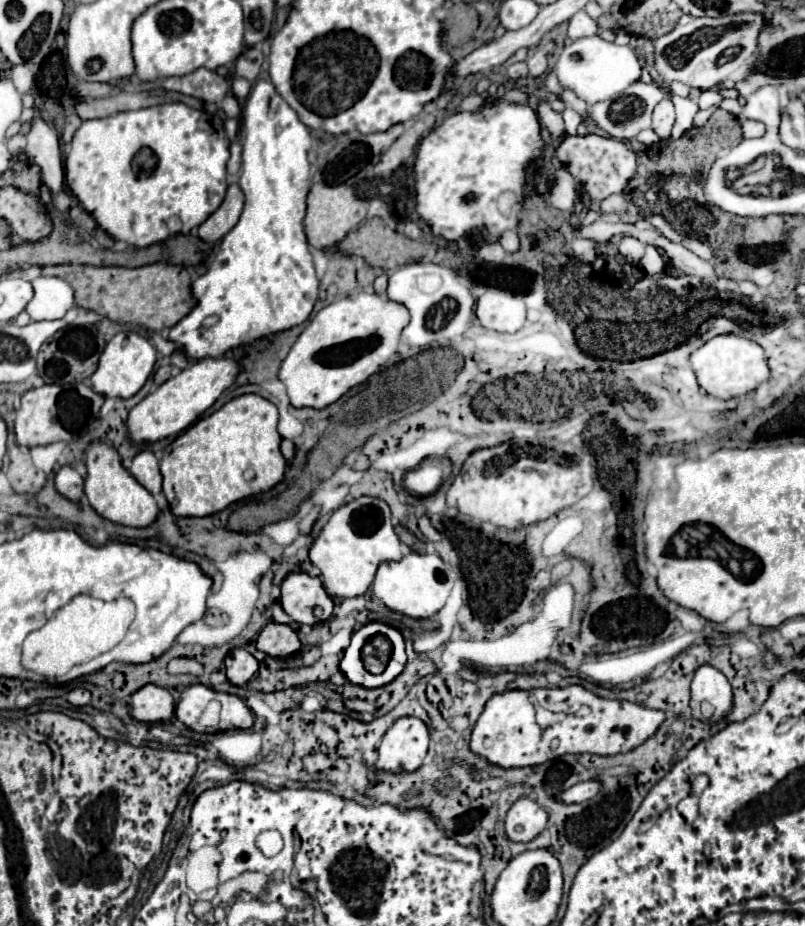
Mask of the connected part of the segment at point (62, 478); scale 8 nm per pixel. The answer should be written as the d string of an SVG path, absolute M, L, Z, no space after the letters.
M62 466L56 472L56 488L62 496L66 496L68 500L78 502L84 496L84 478L72 468L72 466Z

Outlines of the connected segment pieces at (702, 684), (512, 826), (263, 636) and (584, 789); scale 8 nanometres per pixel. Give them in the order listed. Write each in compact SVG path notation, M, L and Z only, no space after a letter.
M702 664L692 678L690 708L694 718L716 724L732 708L732 686L726 676L710 666Z
M522 796L506 814L506 834L514 842L528 842L544 830L546 822L546 810L534 798Z
M270 622L258 634L256 648L266 652L268 656L286 658L286 656L294 656L302 648L302 644L298 640L298 634L290 626Z
M588 780L588 782L574 784L572 788L568 788L564 792L558 792L554 796L554 800L562 802L562 804L580 804L580 802L590 800L592 796L596 796L598 790L600 790L600 784L596 780Z

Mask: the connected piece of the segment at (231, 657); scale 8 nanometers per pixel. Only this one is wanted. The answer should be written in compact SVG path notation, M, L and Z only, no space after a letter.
M234 648L232 652L228 652L224 658L224 666L228 680L236 686L246 684L258 672L258 660L244 648Z

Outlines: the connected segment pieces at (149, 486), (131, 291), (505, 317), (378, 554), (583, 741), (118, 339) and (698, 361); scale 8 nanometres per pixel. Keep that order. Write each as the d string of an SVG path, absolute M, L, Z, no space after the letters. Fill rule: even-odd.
M142 450L132 458L130 474L150 492L158 494L162 490L162 474L160 474L160 462L150 450Z
M156 262L140 268L122 268L122 266L46 266L44 276L58 276L66 280L76 294L76 304L98 314L106 314L114 322L130 322L150 330L166 330L176 326L194 306L196 298L192 296L190 274L184 266L174 266L168 262Z
M490 288L490 292L478 300L476 316L484 328L516 332L526 322L526 306L520 304L524 304L520 298L498 288Z
M360 496L334 510L310 548L310 560L320 568L326 592L338 598L364 594L374 580L378 564L384 560L400 560L400 556L400 538L390 522L390 508L384 500L372 496Z
M580 684L564 688L532 688L532 690L504 690L494 692L486 702L474 730L470 748L472 752L484 756L488 762L502 768L522 768L536 766L554 760L562 754L600 754L614 756L640 746L656 728L664 722L666 714L662 710L652 710L642 704L628 700L610 700L592 694ZM540 704L552 712L566 712L566 718L552 728L540 728L536 724L534 708Z
M118 332L104 348L100 356L98 370L92 374L90 382L92 388L102 396L114 398L132 398L148 380L156 364L156 348L150 344L148 338L140 336L138 332Z
M740 334L714 336L704 346L700 346L698 350L692 352L690 364L692 364L692 370L698 378L698 384L710 396L718 396L718 398L742 396L746 392L754 390L756 386L760 386L762 382L766 382L770 376L764 350L756 342L752 342Z

